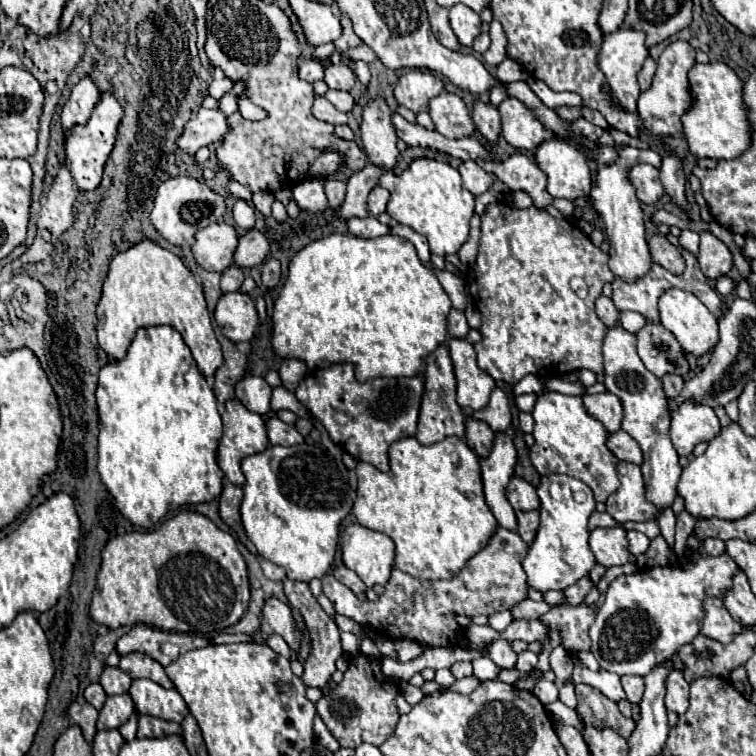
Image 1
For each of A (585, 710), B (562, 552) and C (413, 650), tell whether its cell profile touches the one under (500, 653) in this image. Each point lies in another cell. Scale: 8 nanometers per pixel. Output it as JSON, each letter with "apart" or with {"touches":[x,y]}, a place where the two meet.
{"A":"apart","B":"apart","C":"apart"}

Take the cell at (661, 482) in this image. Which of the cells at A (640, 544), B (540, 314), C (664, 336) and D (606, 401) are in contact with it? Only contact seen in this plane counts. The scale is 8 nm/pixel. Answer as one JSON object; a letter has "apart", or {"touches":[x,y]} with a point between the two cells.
{"A":"apart","B":{"touches":[602,350]},"C":{"touches":[641,359]},"D":{"touches":[621,405]}}

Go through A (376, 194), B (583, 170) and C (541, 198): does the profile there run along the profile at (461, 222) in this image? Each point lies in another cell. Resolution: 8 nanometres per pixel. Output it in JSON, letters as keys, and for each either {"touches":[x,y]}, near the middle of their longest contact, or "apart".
{"A":{"touches":[389,195]},"B":"apart","C":"apart"}

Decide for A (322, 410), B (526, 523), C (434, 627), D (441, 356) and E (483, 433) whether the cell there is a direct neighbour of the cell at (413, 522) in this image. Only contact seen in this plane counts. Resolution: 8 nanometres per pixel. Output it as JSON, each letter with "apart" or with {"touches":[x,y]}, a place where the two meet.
{"A":{"touches":[387,455]},"B":"apart","C":{"touches":[454,574]},"D":{"touches":[437,442]},"E":{"touches":[471,448]}}

